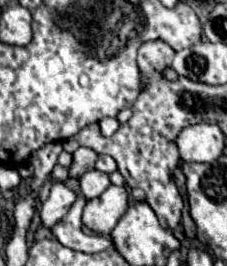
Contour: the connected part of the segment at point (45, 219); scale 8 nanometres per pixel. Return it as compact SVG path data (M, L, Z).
M54 181L50 189L50 197L42 203L42 209L40 209L42 225L46 229L52 229L68 213L74 199L76 199L76 193L66 183Z

